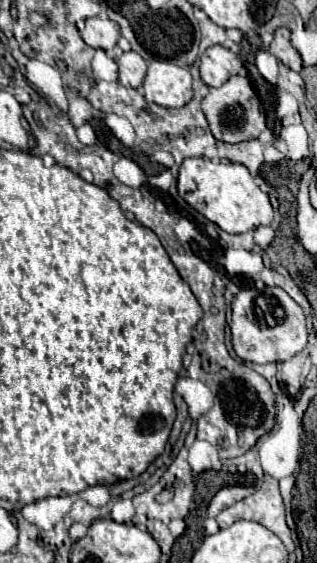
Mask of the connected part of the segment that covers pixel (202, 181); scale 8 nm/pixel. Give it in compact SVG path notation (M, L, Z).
M202 157L184 159L178 175L178 195L208 221L232 235L254 231L260 225L272 223L274 213L268 195L260 191L248 169L240 163L216 163Z

